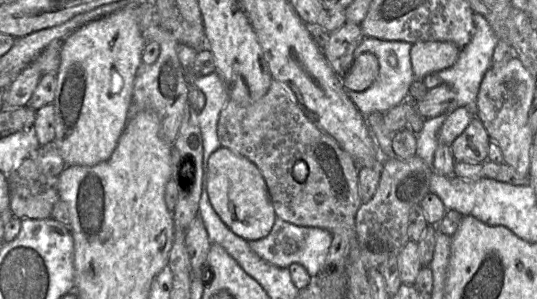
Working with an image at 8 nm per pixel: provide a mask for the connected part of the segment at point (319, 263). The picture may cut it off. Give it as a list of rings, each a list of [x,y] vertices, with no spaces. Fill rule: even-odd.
[[[276,216],[270,233],[262,239],[249,241],[249,246],[260,258],[275,266],[288,268],[293,263],[299,263],[313,278],[324,266],[331,243],[332,234],[325,229],[298,226]]]

